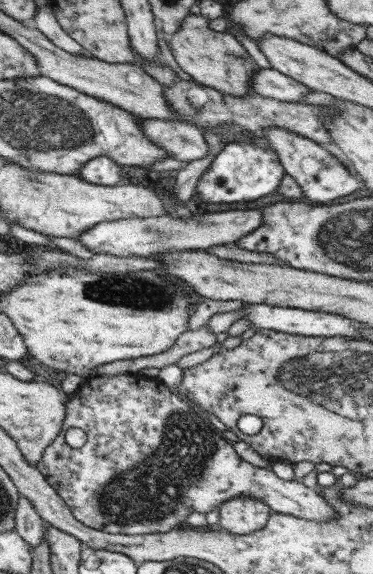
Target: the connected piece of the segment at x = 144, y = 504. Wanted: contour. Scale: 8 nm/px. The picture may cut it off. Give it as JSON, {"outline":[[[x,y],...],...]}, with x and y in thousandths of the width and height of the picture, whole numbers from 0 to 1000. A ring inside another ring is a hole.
{"outline":[[[375,650],[231,659],[214,674],[190,686],[185,697],[177,699],[177,723],[172,723],[172,733],[166,733],[166,747],[161,747],[155,758],[134,770],[134,775],[118,780],[113,796],[91,812],[115,828],[129,845],[166,868],[166,873],[182,882],[198,904],[228,915],[228,918],[241,918],[241,922],[257,922],[260,925],[279,925],[290,930],[378,932],[442,929],[493,916],[499,901],[515,890],[520,894],[552,895],[558,890],[579,889],[592,876],[617,873],[627,866],[692,869],[692,873],[713,876],[724,883],[727,892],[786,897],[794,902],[842,909],[871,911],[874,908],[887,908],[901,899],[895,887],[885,887],[874,880],[874,873],[863,866],[855,866],[842,850],[815,847],[799,834],[756,836],[727,817],[686,814],[684,810],[660,807],[660,803],[649,803],[633,793],[619,772],[598,761],[595,753],[571,746],[515,704],[483,692],[472,683],[450,679],[424,660],[397,659]],[[188,744],[209,744],[209,747],[220,747],[231,756],[231,768],[209,782],[198,782],[172,770],[172,754]]]}

